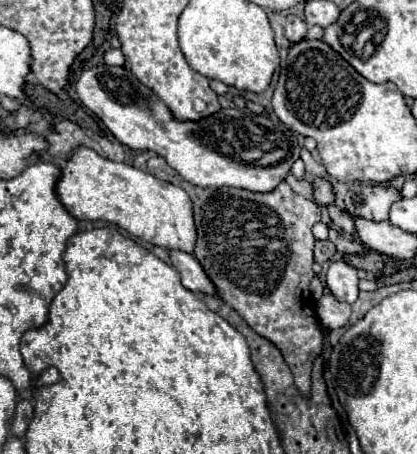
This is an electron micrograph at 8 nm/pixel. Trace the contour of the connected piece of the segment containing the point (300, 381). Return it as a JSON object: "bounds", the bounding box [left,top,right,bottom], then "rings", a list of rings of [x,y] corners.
{"bounds":[148,157,322,395],"rings":[[[152,157],[148,161],[148,171],[158,179],[180,185],[190,195],[194,207],[194,225],[198,233],[194,257],[206,271],[208,279],[214,283],[218,297],[234,307],[258,335],[266,337],[282,351],[286,363],[294,373],[298,389],[302,395],[310,395],[312,359],[322,353],[322,325],[314,317],[314,299],[308,295],[308,285],[316,275],[312,271],[312,249],[316,241],[312,227],[320,221],[320,207],[314,201],[296,195],[286,181],[282,181],[270,193],[254,193],[236,187],[202,189],[184,181],[162,157]]]}

